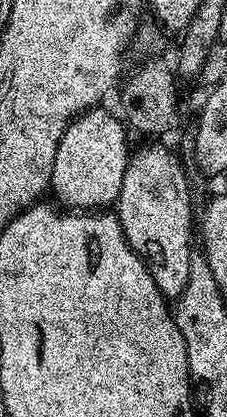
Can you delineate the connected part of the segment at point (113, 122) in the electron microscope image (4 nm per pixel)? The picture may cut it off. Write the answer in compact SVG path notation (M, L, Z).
M95 107L74 118L56 147L56 163L52 167L49 192L59 206L70 211L106 211L117 202L120 183L124 183L126 164L132 156L126 146L127 126L117 112Z

